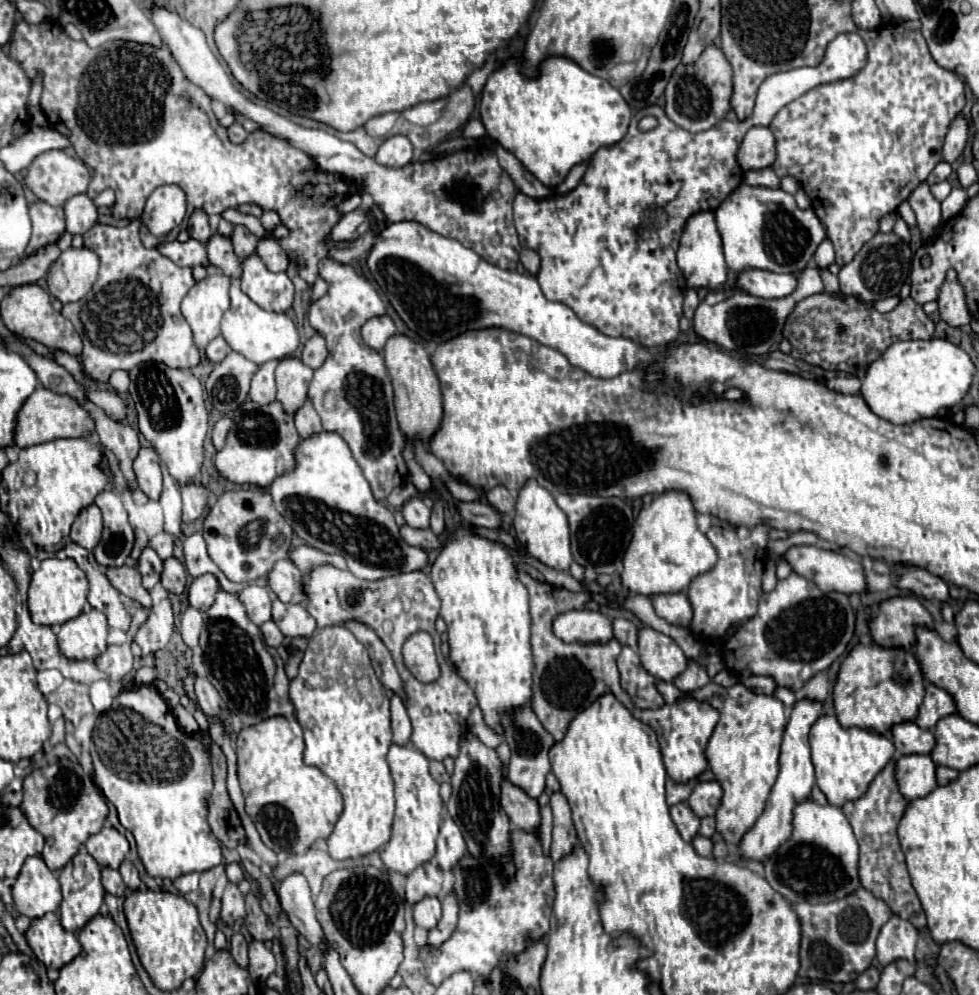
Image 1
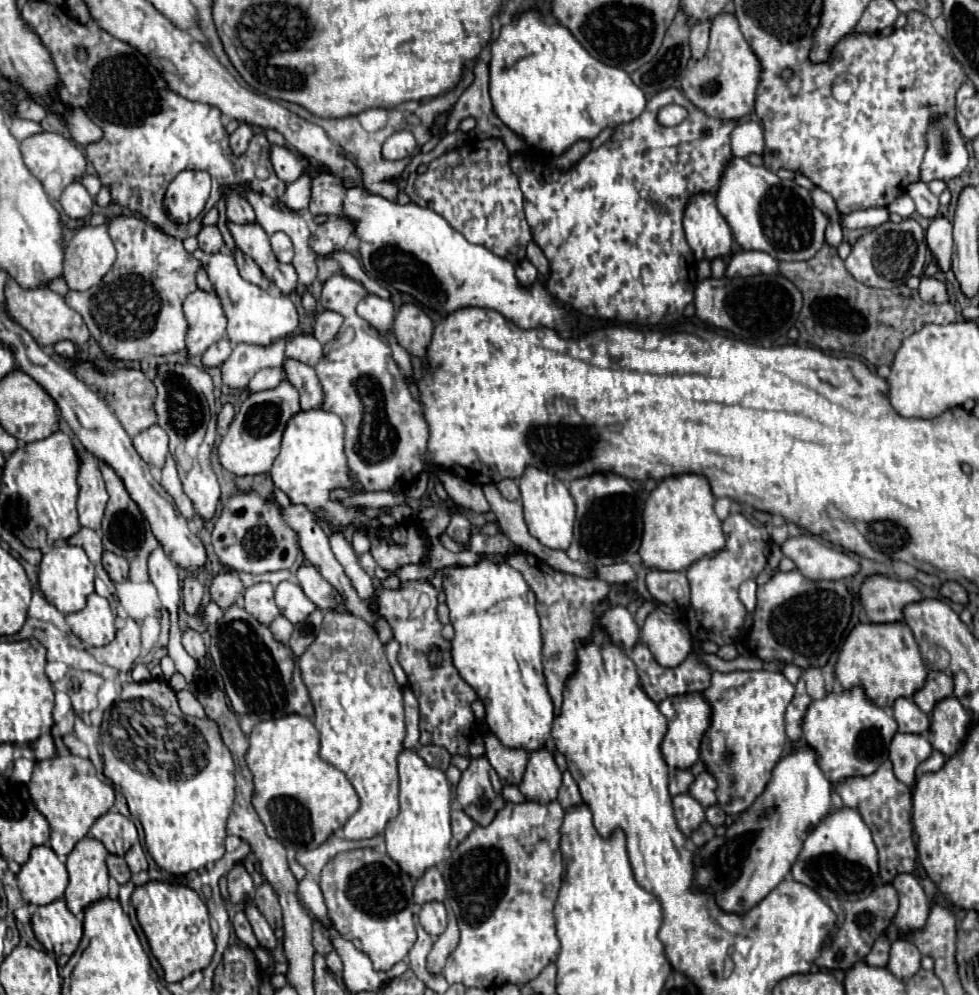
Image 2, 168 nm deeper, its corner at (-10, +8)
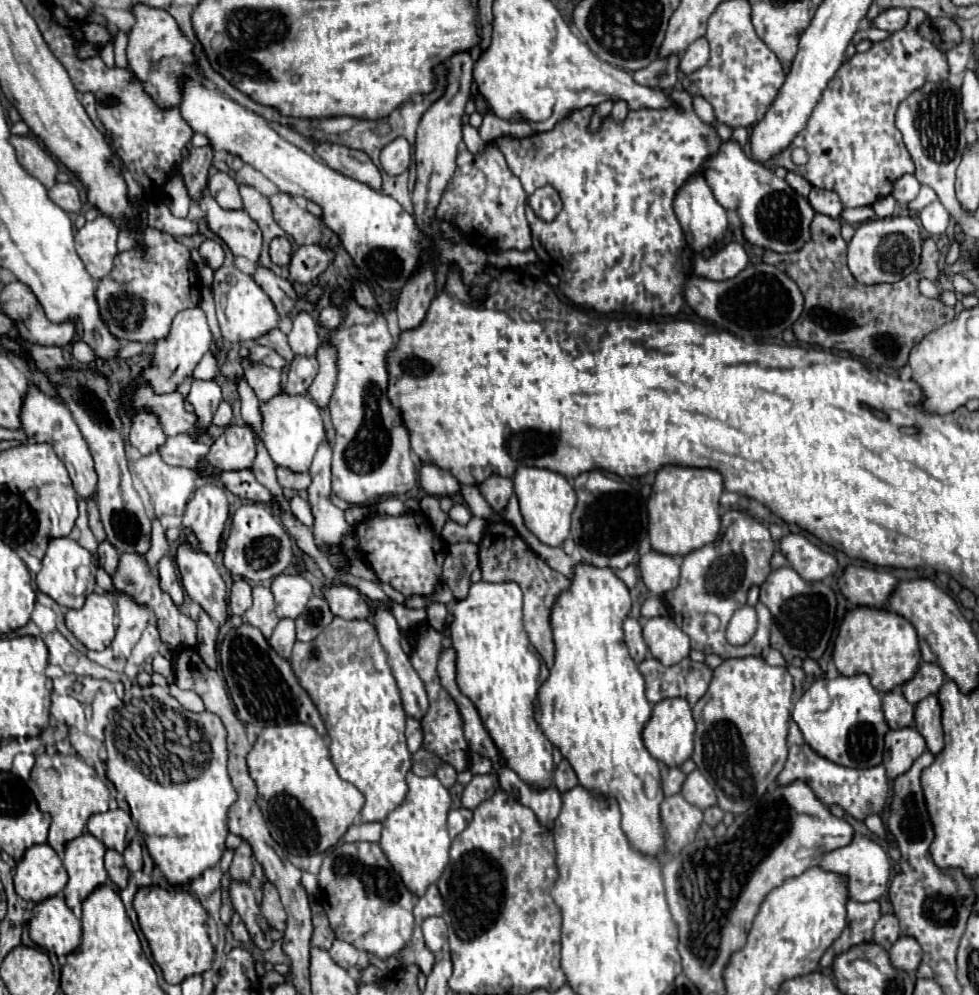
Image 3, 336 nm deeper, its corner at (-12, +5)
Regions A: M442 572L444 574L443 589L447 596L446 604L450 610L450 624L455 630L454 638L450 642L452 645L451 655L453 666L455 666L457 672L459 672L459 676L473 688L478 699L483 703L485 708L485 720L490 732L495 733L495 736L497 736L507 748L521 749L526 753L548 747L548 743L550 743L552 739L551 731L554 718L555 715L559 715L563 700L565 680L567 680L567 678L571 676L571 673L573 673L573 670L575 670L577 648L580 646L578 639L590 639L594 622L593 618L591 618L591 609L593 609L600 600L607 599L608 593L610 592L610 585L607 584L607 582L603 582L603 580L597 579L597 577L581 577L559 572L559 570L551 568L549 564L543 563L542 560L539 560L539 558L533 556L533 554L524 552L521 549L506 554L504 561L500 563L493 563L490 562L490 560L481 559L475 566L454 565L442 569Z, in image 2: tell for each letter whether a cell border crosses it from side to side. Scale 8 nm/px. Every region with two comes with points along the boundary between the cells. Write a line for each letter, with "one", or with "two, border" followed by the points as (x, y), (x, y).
A: two, border (504, 561), (522, 575), (534, 596), (541, 635), (543, 677), (555, 714)

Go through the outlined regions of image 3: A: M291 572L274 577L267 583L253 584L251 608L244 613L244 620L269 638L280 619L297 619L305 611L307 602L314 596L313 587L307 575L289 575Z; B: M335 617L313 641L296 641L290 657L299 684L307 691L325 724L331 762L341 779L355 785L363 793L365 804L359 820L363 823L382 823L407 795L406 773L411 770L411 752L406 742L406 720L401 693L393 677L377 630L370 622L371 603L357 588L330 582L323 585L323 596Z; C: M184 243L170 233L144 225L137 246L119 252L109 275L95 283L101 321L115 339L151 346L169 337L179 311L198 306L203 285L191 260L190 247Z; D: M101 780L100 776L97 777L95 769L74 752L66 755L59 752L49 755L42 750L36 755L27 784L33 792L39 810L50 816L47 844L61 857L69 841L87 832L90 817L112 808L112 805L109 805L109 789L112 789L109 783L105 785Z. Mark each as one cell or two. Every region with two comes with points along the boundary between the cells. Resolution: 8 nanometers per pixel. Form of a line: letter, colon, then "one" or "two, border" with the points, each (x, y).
A: two, border (268, 583), (273, 595), (274, 612), (280, 618)
B: two, border (335, 616), (348, 619), (365, 617), (368, 619)
C: one
D: one

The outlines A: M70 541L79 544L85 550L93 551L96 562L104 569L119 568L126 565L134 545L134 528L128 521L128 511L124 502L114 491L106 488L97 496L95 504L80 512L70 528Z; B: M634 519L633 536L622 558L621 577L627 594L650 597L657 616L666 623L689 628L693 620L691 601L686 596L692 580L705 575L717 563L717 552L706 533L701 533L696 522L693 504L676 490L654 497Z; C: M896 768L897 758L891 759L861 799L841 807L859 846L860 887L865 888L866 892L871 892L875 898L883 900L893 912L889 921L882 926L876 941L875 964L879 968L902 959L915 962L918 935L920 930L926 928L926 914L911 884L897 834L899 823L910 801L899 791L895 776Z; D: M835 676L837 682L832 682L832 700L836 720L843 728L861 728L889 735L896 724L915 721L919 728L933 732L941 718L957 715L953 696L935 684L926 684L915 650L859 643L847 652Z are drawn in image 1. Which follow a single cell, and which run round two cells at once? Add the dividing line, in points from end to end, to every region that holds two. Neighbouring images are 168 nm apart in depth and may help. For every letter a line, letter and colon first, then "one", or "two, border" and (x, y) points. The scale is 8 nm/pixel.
A: two, border (94, 504), (101, 513), (102, 533), (93, 551)
B: two, border (685, 593), (653, 594), (650, 597)
C: two, border (893, 915), (896, 914), (902, 919), (907, 919), (919, 931)
D: two, border (925, 683), (924, 696), (914, 720)

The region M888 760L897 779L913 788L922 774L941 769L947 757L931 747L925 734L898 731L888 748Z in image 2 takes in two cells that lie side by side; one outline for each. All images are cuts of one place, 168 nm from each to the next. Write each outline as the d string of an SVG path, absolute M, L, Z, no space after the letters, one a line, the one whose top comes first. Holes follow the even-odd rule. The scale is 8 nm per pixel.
M896 732L888 748L888 760L897 779L913 788L917 781L916 768L931 755L933 749L925 734Z
M933 749L931 755L929 755L929 757L927 757L924 762L920 762L919 767L916 768L916 779L921 777L922 774L926 774L927 772L936 772L936 770L941 769L946 760L947 757L945 757L945 755Z

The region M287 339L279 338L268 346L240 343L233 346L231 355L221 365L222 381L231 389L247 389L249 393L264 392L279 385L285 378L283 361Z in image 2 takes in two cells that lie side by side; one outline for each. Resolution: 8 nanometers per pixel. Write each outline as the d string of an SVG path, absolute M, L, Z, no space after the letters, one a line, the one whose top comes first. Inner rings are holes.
M279 338L268 346L240 343L221 365L222 381L231 389L247 389L255 373L265 367L282 367L287 339Z
M265 367L255 373L249 381L249 393L264 392L279 385L285 378L283 367Z

